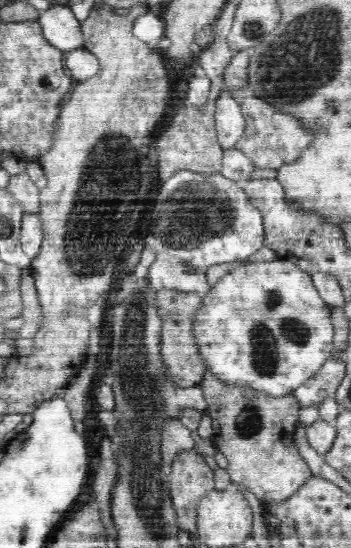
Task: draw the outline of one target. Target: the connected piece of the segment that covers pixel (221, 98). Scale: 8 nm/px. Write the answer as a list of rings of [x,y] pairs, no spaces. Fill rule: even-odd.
[[[224,88],[215,100],[215,123],[218,142],[224,149],[231,149],[243,137],[246,121],[241,106]]]

